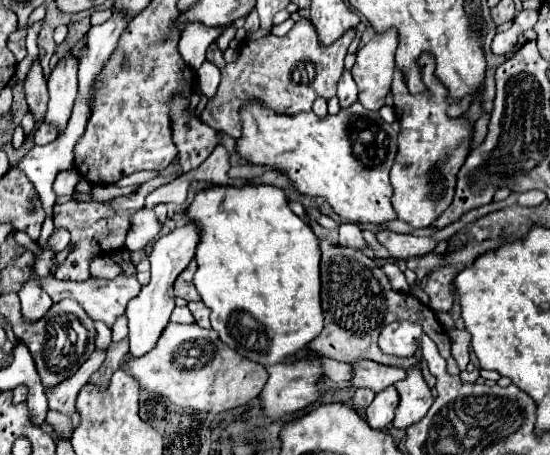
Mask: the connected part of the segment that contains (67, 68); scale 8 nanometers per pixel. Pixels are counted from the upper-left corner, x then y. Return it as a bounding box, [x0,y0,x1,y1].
[46,55,78,133]

